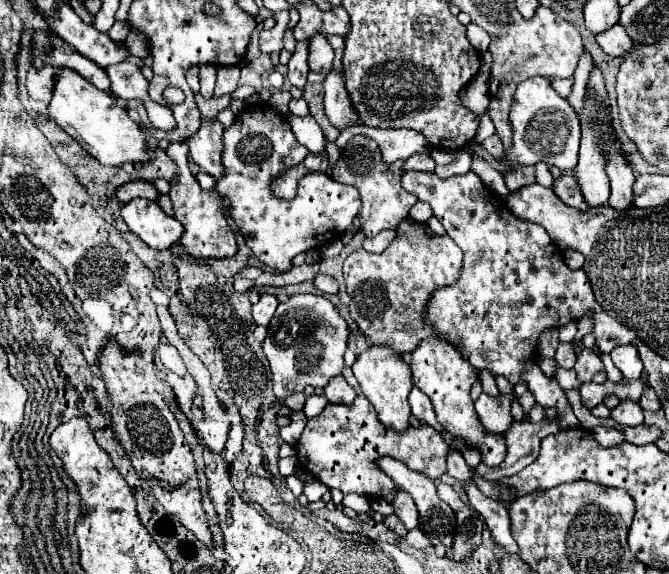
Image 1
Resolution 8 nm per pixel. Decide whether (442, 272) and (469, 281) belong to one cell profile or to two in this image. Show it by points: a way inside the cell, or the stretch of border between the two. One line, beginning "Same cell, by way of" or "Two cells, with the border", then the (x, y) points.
Two cells, with the border (437, 336), (437, 330), (426, 322), (426, 310), (429, 299), (437, 289), (454, 285), (457, 282), (461, 274), (463, 262), (461, 248), (447, 234)

